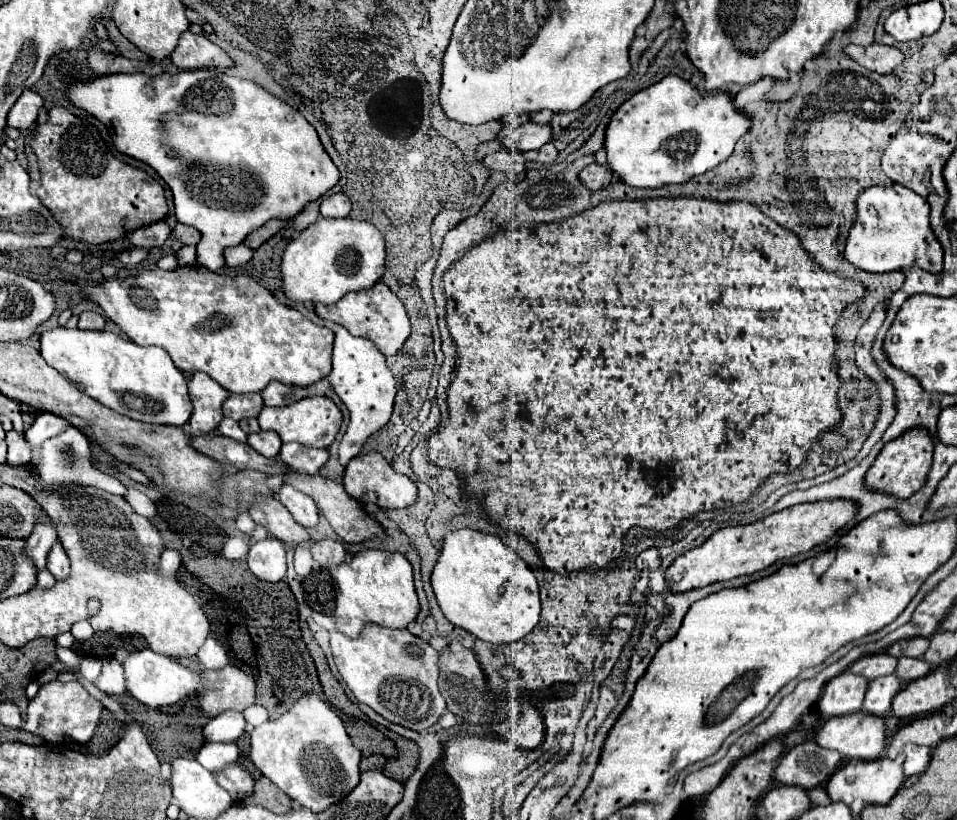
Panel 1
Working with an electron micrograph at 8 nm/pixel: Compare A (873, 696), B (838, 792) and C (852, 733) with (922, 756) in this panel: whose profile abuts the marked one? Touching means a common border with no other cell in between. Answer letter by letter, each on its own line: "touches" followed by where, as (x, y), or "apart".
A: apart
B: touches (902, 765)
C: apart

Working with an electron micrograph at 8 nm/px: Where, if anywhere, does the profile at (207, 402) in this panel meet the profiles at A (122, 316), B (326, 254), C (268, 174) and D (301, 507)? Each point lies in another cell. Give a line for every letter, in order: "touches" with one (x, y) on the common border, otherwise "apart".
A: touches (211, 378)
B: apart
C: apart
D: apart

